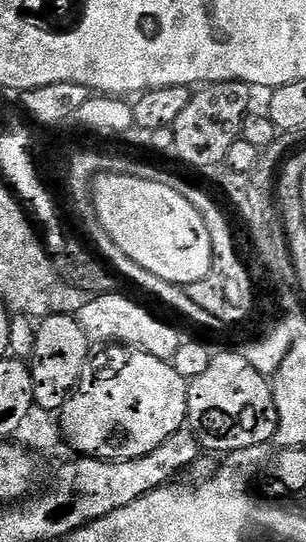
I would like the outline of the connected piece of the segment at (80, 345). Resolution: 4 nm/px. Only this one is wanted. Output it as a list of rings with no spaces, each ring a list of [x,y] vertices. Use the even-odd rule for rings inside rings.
[[[73,315],[44,318],[36,326],[36,330],[35,351],[31,358],[33,400],[41,408],[56,411],[69,402],[70,393],[81,381],[81,372],[85,370],[91,357],[91,342]]]

